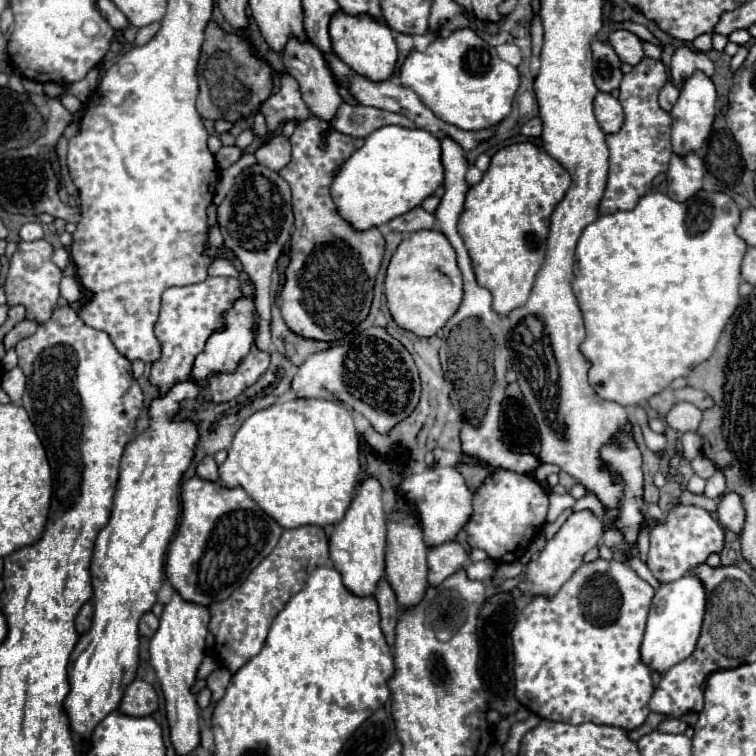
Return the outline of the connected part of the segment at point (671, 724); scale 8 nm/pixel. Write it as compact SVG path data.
M666 718L666 720L658 726L660 732L668 732L668 734L682 734L686 728L688 728L688 724L682 722L682 720L678 720L678 718Z

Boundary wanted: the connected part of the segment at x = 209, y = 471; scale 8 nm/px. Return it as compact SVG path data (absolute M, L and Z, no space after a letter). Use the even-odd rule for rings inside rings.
M204 456L200 462L198 462L198 468L196 468L196 474L204 480L210 480L210 482L218 482L218 464L214 462L212 456Z

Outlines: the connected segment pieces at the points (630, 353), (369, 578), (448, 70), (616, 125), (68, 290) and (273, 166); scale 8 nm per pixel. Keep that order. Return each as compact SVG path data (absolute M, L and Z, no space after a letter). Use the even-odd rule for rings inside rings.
M700 190L692 198L688 198L686 202L676 202L662 192L648 192L646 196L640 198L640 202L636 204L634 210L624 210L624 212L600 216L590 226L584 228L584 232L578 240L578 248L576 248L572 288L574 288L574 294L578 298L578 306L582 310L584 326L586 326L586 340L582 342L580 350L592 362L592 370L588 372L588 378L590 378L590 386L600 394L600 398L612 400L612 402L622 404L622 406L642 404L642 402L650 400L654 394L658 394L660 390L668 388L674 378L688 376L688 372L694 366L706 362L712 356L716 342L718 342L728 318L734 314L734 310L740 304L740 296L738 296L738 286L742 280L740 278L740 262L746 254L748 244L740 236L736 236L738 222L740 222L740 208L724 192Z
M368 476L356 486L356 494L344 514L344 520L338 522L330 534L330 560L334 568L342 574L344 586L356 596L372 596L376 592L376 584L384 576L384 546L386 546L386 512L382 506L382 486L376 478Z
M460 28L450 32L446 38L434 38L424 52L412 50L400 66L400 82L402 86L414 90L422 104L428 106L440 120L462 130L484 130L500 124L510 114L512 100L520 84L520 74L512 64L500 60L496 48L484 42L474 30Z
M606 92L596 94L594 116L604 132L616 132L616 130L620 130L620 126L624 122L624 112L622 112L620 102Z
M66 278L68 286L62 286L62 296L74 304L74 302L80 302L82 300L82 286L80 286L80 280L78 278Z
M274 136L266 146L256 150L258 164L270 170L282 170L290 162L290 142L284 136Z

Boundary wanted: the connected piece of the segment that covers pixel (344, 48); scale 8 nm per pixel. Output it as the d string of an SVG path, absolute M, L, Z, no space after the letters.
M342 10L334 12L330 18L330 42L332 42L332 52L346 62L356 74L362 74L370 80L386 80L392 76L396 60L398 60L398 50L394 42L394 32L388 28L384 20L376 20L370 14L358 14L350 16Z

